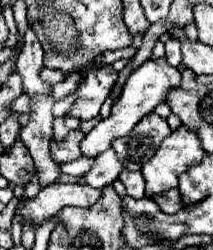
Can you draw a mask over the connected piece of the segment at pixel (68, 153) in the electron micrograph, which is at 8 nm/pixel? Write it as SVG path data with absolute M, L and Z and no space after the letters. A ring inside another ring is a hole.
M73 129L73 131L67 133L67 137L63 141L55 141L53 139L53 145L51 145L51 157L53 157L53 161L67 163L67 161L73 161L73 159L81 157L79 143L81 143L83 137L85 137L85 133L81 129Z

